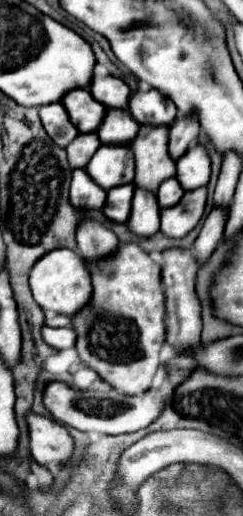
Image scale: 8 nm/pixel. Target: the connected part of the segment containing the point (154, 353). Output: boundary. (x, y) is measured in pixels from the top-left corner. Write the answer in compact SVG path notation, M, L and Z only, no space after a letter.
M136 243L120 245L116 257L108 265L90 265L94 297L88 307L72 317L74 329L78 333L76 351L84 365L98 371L98 375L114 389L122 389L128 395L140 395L150 385L160 367L160 349L166 341L166 305L162 289L162 269L156 265L148 253L144 253Z

